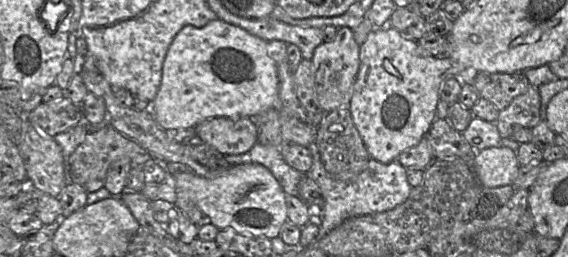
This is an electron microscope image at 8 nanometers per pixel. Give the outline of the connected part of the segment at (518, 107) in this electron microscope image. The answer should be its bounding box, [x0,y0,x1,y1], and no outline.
[494,85,541,138]

